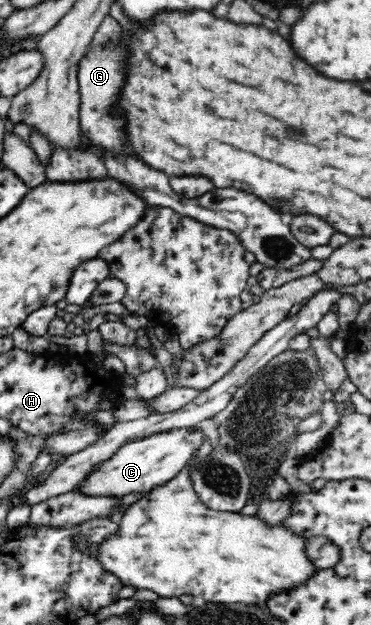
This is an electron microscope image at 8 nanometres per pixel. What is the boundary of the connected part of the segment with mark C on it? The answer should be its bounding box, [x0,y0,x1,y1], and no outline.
[77,427,204,497]

